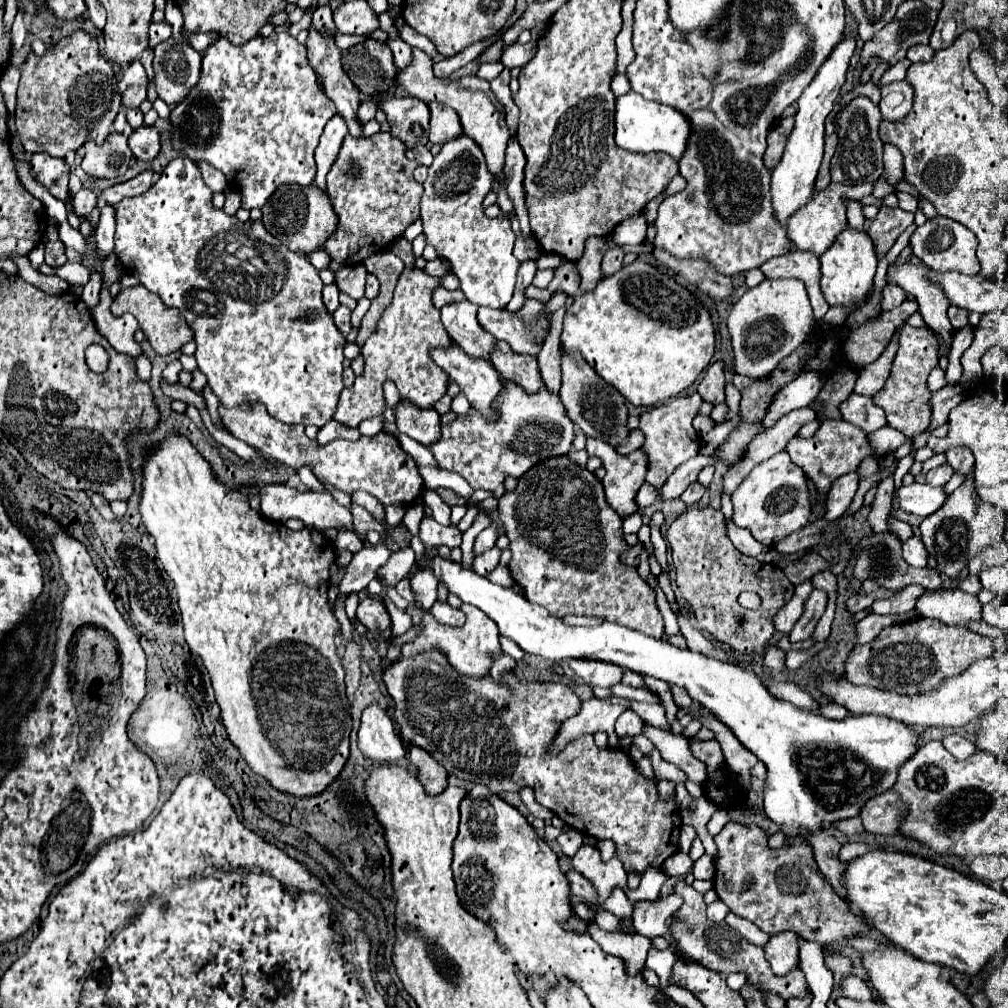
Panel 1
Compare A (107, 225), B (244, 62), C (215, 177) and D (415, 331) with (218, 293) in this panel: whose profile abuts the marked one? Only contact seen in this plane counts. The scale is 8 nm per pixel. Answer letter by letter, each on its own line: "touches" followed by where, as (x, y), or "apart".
A: touches (115, 228)
B: touches (189, 158)
C: touches (203, 179)
D: touches (337, 403)

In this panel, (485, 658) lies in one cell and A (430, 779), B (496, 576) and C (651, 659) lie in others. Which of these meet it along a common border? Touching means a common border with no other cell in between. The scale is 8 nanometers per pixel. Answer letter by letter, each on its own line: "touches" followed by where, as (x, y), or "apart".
A: apart
B: apart
C: touches (485, 614)

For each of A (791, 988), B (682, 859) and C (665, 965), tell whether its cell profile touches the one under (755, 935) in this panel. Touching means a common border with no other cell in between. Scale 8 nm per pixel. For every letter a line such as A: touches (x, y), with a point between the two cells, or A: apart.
A: touches (742, 935)
B: apart
C: apart

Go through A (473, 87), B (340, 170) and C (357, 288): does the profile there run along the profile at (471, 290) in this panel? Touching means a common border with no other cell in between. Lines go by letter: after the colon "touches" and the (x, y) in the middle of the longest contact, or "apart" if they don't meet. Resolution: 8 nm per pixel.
A: touches (481, 150)
B: touches (420, 199)
C: apart

